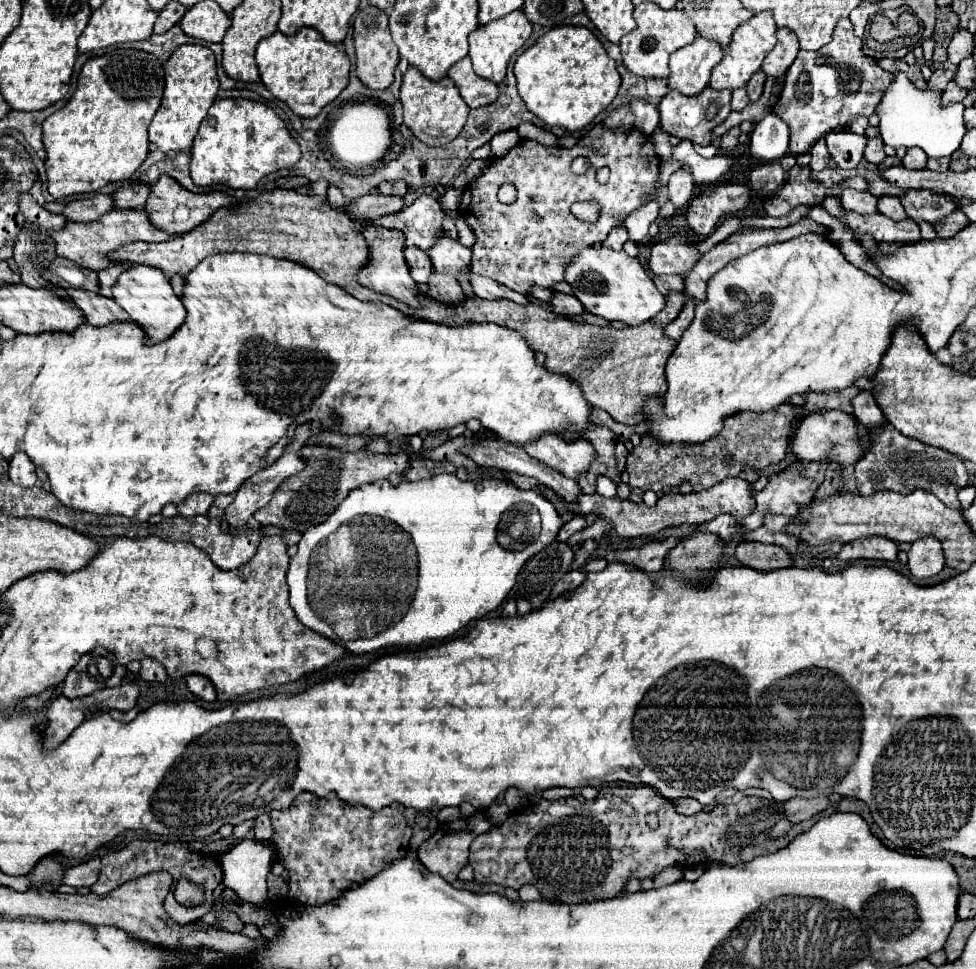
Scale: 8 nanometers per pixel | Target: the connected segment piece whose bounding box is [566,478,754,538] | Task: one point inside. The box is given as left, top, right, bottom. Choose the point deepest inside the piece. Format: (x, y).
(733, 496)

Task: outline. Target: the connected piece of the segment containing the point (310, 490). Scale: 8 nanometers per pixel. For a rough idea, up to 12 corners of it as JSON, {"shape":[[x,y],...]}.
{"shape":[[304,446],[254,518],[306,532],[350,490],[404,474],[408,454]]}

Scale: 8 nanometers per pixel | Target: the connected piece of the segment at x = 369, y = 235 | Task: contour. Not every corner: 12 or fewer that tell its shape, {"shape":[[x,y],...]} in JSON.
{"shape":[[362,230],[372,258],[362,286],[420,308],[398,230]]}

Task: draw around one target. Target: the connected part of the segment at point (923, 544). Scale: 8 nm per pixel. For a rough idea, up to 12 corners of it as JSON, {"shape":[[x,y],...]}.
{"shape":[[934,536],[916,540],[908,568],[916,578],[944,568],[942,544]]}

